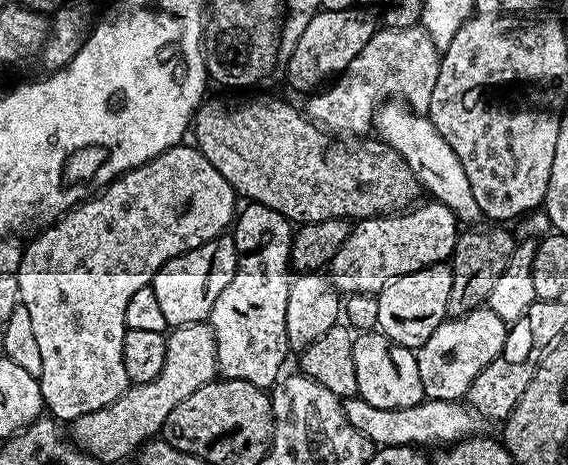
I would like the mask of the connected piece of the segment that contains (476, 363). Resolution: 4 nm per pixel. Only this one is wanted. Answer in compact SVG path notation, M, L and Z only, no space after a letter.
M480 307L463 317L442 321L429 339L415 353L417 371L421 371L423 395L429 401L458 401L466 398L469 383L481 375L489 363L504 352L509 341L508 322L501 320L492 309Z

